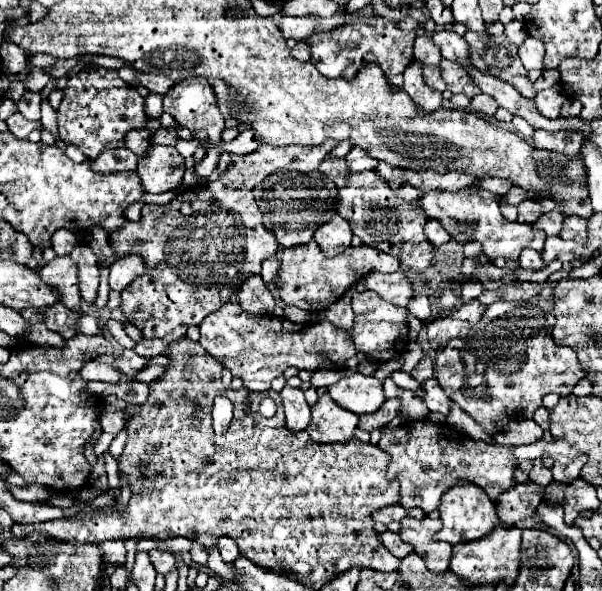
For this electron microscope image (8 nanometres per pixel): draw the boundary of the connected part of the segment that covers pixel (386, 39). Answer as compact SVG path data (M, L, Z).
M369 17L369 19L359 19L357 23L341 27L341 29L313 33L313 35L305 37L305 43L309 45L313 65L325 77L353 79L365 63L375 63L381 67L385 79L389 79L387 83L389 85L393 83L393 87L401 89L403 71L413 61L413 41L417 37L417 33L415 33L417 27L419 27L419 23L415 19L389 21L383 17Z

